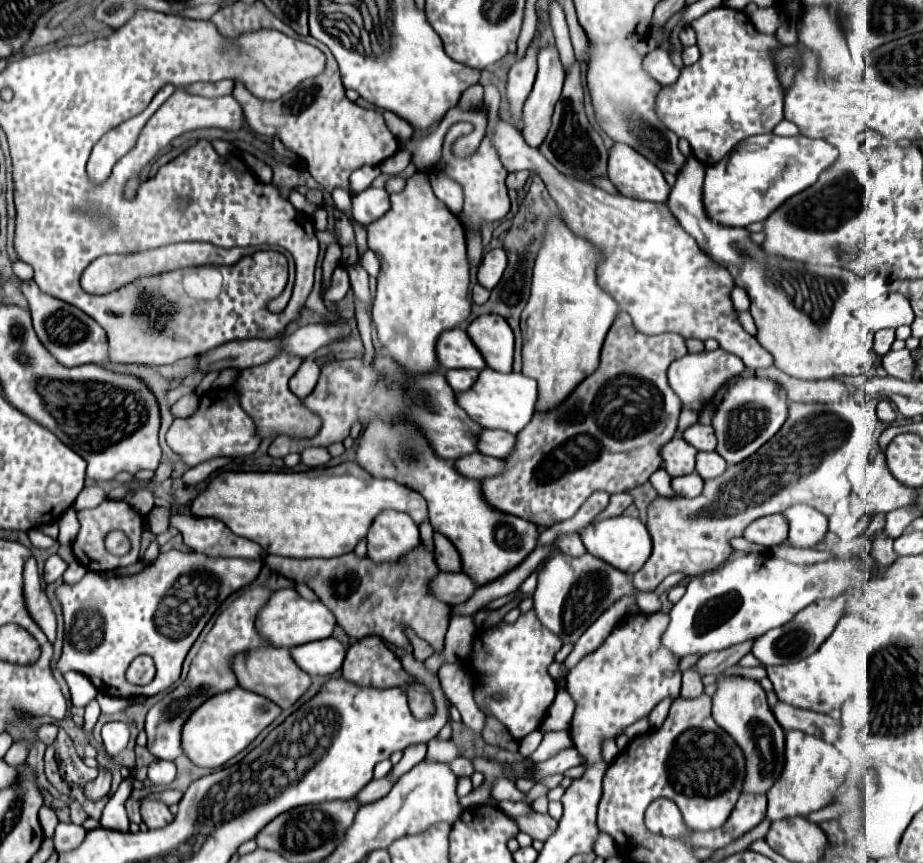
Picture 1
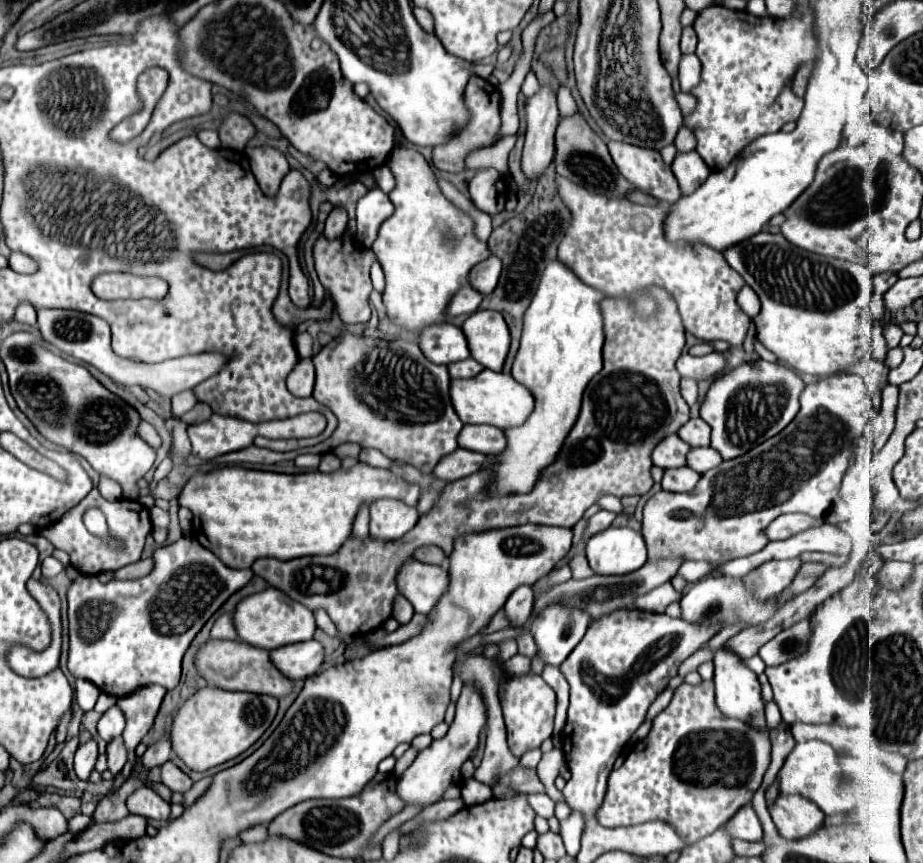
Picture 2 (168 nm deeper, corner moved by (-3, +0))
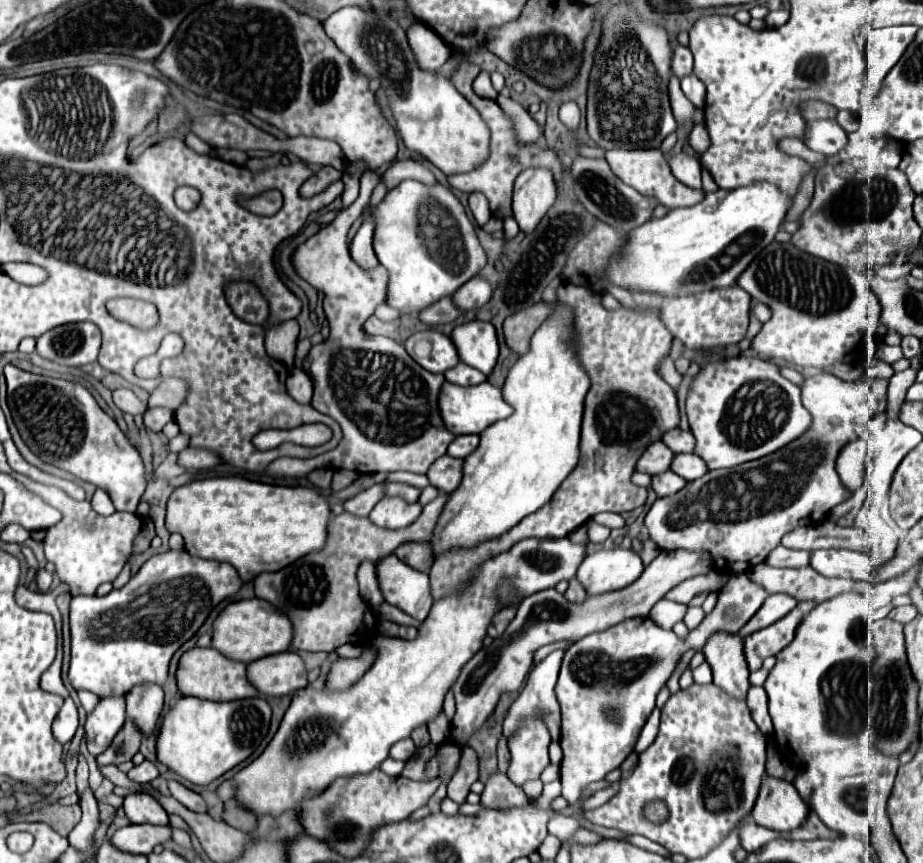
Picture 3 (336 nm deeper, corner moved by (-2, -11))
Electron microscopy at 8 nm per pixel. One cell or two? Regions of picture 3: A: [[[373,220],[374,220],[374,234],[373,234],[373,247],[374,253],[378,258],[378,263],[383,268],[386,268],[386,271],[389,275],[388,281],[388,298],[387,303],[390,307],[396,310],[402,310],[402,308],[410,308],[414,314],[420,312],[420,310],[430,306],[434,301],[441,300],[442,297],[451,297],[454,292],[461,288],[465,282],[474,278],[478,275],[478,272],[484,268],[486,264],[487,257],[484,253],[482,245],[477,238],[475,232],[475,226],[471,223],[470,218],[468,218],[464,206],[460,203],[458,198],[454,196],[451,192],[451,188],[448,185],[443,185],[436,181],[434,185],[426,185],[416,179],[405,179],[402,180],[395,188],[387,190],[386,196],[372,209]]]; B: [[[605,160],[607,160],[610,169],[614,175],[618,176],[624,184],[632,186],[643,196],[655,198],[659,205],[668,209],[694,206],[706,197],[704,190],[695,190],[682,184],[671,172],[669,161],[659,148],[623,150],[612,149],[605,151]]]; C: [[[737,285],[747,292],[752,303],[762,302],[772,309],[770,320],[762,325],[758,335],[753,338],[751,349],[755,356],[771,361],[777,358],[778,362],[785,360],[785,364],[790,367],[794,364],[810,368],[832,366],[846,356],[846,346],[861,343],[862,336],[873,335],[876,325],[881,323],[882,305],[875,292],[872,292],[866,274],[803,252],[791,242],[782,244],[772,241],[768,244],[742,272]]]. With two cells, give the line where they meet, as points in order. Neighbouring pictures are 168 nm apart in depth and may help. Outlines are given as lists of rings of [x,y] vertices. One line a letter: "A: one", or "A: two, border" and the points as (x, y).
A: one
B: one
C: one

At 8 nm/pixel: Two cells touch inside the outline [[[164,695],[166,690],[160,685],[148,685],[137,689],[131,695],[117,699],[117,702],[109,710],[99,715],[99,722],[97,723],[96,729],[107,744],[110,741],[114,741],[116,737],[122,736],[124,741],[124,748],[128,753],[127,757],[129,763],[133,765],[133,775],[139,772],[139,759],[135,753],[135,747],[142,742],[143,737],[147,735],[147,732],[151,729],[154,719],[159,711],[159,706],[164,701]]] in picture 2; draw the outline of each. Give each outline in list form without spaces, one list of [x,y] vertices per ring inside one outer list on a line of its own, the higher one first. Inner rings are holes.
[[[148,685],[137,689],[131,695],[117,699],[117,706],[121,709],[126,722],[122,738],[124,748],[128,753],[129,763],[133,765],[133,775],[139,772],[139,759],[135,747],[142,742],[143,737],[151,729],[159,706],[164,701],[166,690],[160,685]]]
[[[117,704],[113,705],[109,710],[99,715],[99,722],[96,729],[107,744],[110,741],[114,741],[116,737],[120,737],[125,729],[126,722],[124,721],[123,713]]]

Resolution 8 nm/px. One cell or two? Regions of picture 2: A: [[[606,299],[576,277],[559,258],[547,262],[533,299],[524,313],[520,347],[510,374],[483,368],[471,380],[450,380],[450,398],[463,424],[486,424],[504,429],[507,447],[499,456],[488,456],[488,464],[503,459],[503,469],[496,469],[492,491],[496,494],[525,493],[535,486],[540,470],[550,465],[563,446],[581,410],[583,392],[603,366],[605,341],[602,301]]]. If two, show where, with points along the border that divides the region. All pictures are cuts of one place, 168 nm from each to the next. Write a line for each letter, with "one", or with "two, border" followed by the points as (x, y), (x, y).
A: two, border (509, 374), (533, 394), (534, 407), (521, 424), (504, 430)

